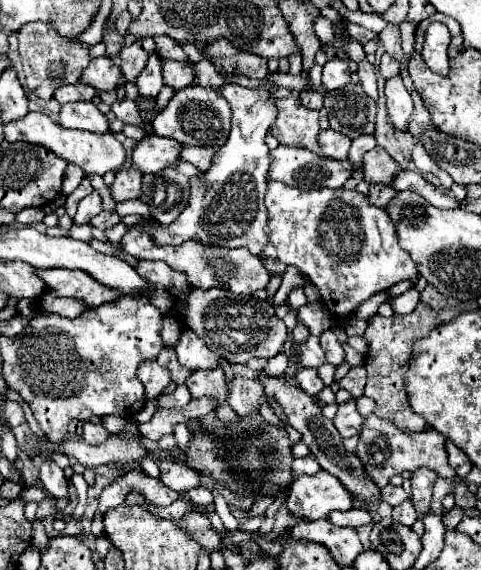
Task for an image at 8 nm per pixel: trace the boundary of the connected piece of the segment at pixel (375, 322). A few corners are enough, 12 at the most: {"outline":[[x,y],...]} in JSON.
{"outline":[[437,314],[369,320],[365,396],[405,432],[429,428],[409,406],[403,372]]}

